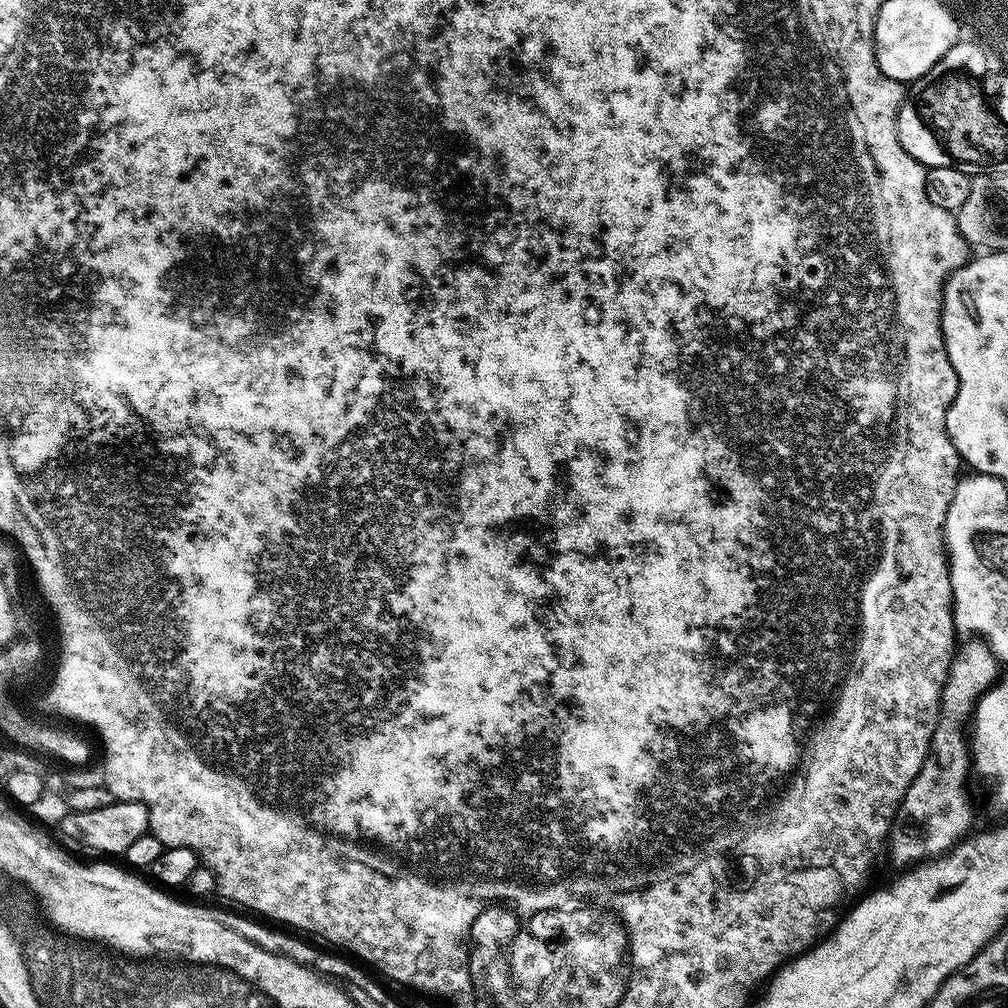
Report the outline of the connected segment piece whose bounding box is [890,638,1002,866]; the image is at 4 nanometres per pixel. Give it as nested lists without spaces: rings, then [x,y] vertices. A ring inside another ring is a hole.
[[[972,638],[969,644],[961,643],[955,656],[952,657],[952,665],[948,671],[948,680],[940,695],[940,721],[932,735],[932,751],[924,759],[924,765],[920,773],[910,782],[910,786],[904,795],[904,801],[900,803],[900,810],[896,814],[895,828],[890,836],[890,848],[892,844],[892,860],[896,864],[912,866],[917,862],[927,862],[935,857],[943,856],[952,851],[961,840],[965,839],[973,831],[972,828],[972,800],[968,797],[968,766],[970,770],[970,740],[964,736],[964,723],[969,723],[970,717],[976,711],[976,705],[980,703],[980,697],[984,695],[994,684],[1002,672],[1001,661],[996,659],[992,648],[983,639]]]

